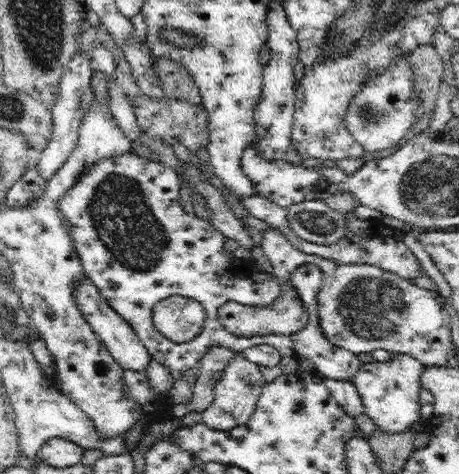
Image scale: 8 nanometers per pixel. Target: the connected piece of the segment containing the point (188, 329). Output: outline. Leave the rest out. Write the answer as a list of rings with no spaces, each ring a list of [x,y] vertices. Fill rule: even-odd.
[[[170,295],[152,310],[155,328],[176,343],[194,339],[206,325],[203,305],[191,297]]]

